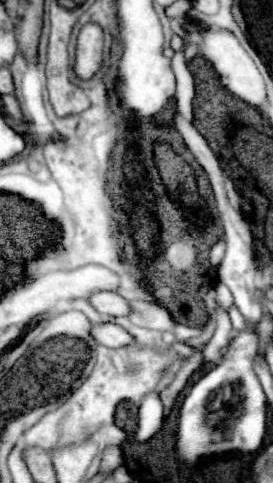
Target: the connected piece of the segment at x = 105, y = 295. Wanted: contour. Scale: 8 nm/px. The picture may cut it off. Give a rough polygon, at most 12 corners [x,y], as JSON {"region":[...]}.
{"region":[[110,291],[92,295],[90,303],[102,315],[130,315],[130,305]]}

